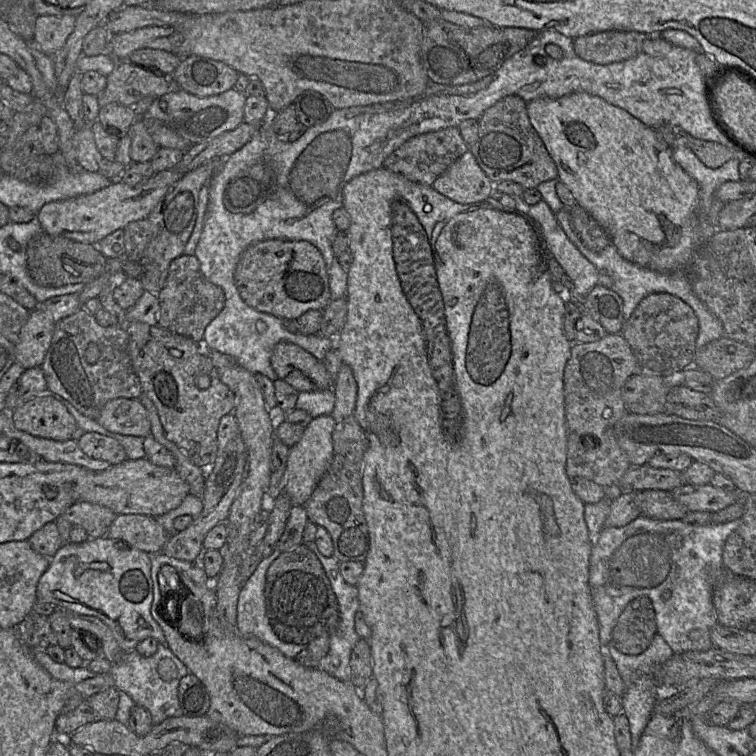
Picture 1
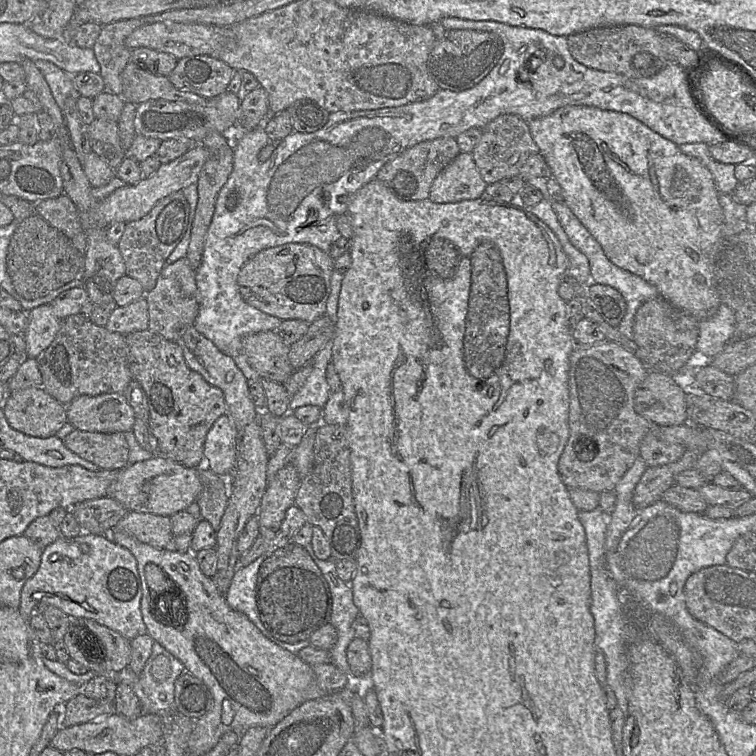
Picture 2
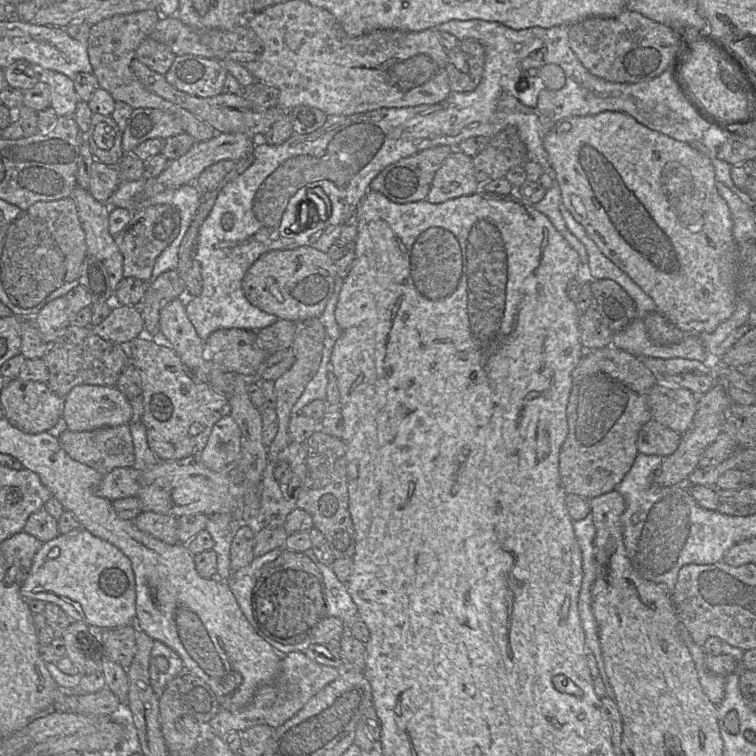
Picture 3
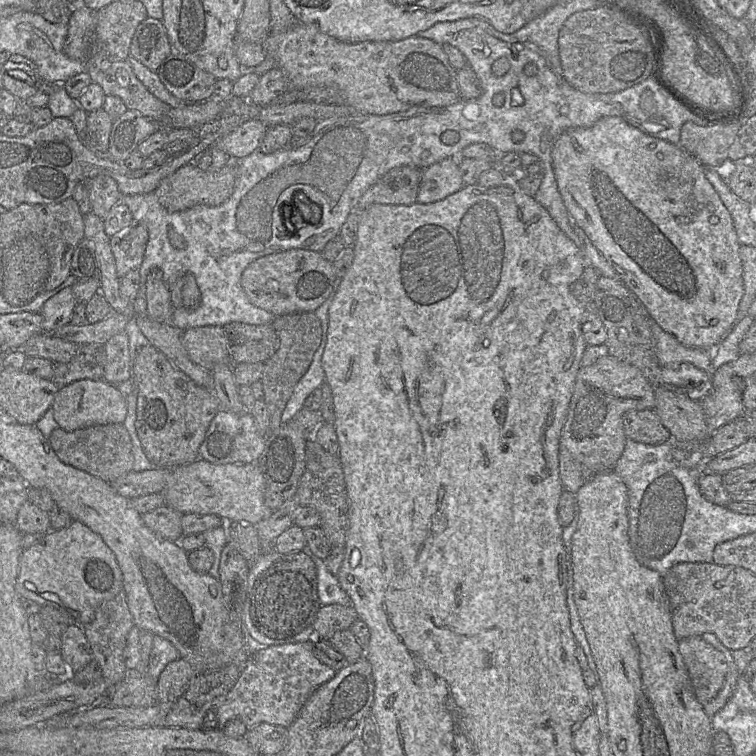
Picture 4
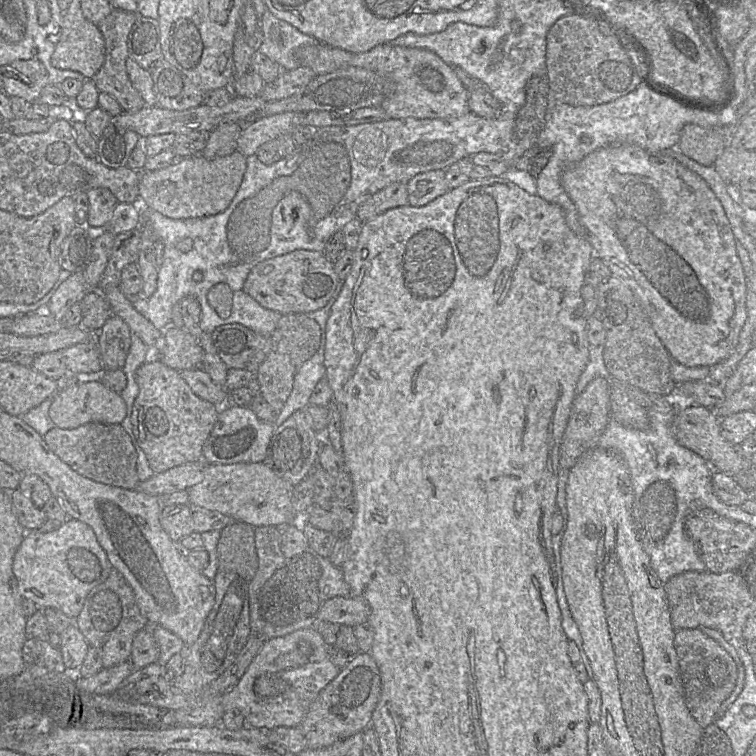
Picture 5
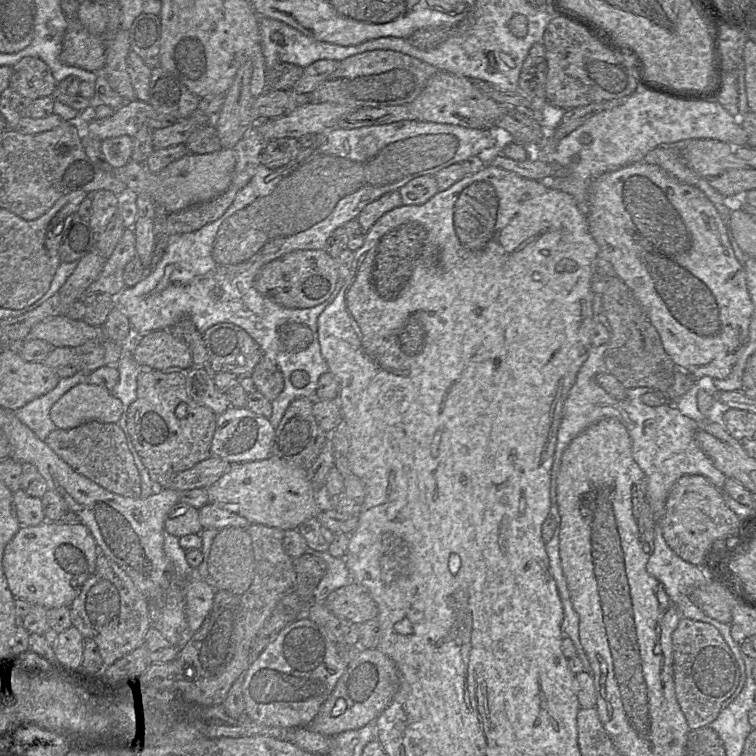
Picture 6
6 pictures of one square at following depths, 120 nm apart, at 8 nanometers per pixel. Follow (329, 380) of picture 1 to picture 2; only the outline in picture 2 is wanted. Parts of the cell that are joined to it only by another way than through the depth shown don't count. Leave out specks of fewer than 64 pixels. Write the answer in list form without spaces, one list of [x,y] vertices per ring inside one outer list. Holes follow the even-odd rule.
[[[262,331],[242,339],[243,354],[261,379],[284,383],[295,369],[288,358],[290,345],[275,331]]]

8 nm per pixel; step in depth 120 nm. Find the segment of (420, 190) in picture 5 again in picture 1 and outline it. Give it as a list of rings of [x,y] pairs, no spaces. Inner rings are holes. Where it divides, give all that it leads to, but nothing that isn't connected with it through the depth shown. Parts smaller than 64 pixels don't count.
[[[468,150],[431,186],[456,203],[475,204],[489,200],[494,185]]]

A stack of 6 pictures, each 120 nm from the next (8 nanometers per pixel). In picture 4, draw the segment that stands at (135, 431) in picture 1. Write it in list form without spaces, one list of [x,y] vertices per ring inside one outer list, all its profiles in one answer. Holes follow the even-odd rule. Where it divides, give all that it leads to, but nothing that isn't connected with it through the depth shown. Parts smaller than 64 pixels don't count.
[[[83,379],[60,387],[52,408],[59,427],[67,431],[101,424],[123,424],[128,412],[125,395],[117,385],[107,382],[105,379]]]

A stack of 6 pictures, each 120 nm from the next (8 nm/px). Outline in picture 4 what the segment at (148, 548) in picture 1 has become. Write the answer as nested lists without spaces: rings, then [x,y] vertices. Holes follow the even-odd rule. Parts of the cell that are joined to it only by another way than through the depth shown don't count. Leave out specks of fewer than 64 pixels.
[[[163,505],[142,515],[144,524],[158,536],[172,542],[179,542],[183,537],[181,519],[183,514]]]

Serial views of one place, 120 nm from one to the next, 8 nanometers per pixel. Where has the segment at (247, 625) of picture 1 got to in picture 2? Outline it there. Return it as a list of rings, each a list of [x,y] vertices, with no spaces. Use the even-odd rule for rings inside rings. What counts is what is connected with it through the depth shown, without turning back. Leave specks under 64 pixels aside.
[[[277,543],[270,545],[270,549],[264,552],[248,566],[237,567],[230,587],[225,594],[225,599],[233,610],[246,615],[268,640],[297,655],[301,649],[311,645],[309,640],[303,640],[297,643],[286,643],[274,638],[261,622],[256,604],[258,572],[261,564],[274,552],[276,544]]]

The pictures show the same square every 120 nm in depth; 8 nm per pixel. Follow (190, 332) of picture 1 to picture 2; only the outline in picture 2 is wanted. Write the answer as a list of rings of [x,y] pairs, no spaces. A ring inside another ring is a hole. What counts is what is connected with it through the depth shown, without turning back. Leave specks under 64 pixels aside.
[[[186,258],[165,264],[155,287],[144,295],[148,304],[149,330],[159,333],[167,340],[177,341],[185,328],[194,325],[199,310],[195,279],[196,271]]]

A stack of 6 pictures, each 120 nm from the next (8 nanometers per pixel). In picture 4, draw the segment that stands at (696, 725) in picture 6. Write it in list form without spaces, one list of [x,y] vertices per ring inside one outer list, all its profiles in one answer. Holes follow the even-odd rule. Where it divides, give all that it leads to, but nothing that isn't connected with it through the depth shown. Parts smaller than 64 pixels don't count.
[[[689,636],[678,641],[678,650],[687,668],[694,694],[704,706],[723,687],[728,672],[726,657],[701,636]]]

